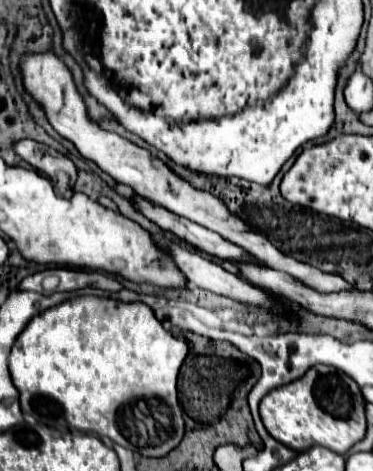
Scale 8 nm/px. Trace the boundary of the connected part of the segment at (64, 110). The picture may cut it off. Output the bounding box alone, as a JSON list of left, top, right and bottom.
[22,52,352,292]

